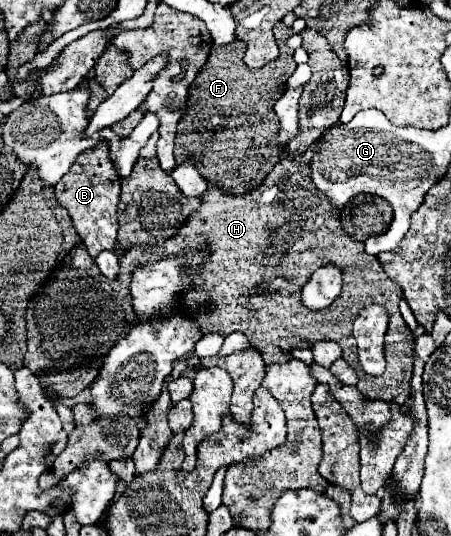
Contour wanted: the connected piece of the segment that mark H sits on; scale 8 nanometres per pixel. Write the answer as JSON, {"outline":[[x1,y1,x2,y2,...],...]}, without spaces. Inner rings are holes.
{"outline":[[300,153,284,155,282,161,274,165,274,169,264,177,264,181,242,195,232,195,224,193,216,183,208,183,206,193,200,197,202,205,196,209,192,215,188,215,188,221,164,243,150,245,150,247,134,247,124,255,124,267,136,267,148,261,158,261,160,257,172,255,172,251,186,249,186,247,200,247,208,243,208,249,212,253,210,263,204,267,204,273,200,273,200,281,196,281,196,287,190,289,188,293,182,295,182,307,184,313,202,325,202,333,218,333,222,337,240,331,244,333,252,347,258,349,264,357,264,363,280,363,280,361,290,361,288,349,296,349,302,345,302,349,312,349,316,341,326,341,332,339,336,341,342,351,346,363,350,363,358,375,358,391,366,395,368,399,378,399,386,403,396,403,404,405,404,401,410,395,410,377,412,377,412,349,414,349,414,335,404,323,399,311,400,297,402,289,386,277,380,261,364,251,364,243,358,243,350,239,342,225,340,225,340,211,336,211,336,205,322,193,318,187,312,183,312,169,310,163,304,161],[322,265,334,265,340,267,342,271,342,291,338,299,334,299,334,305,314,311,302,305,300,291,312,277,316,269],[368,303,382,303,385,306,389,325,385,336,386,371,378,377,368,375,362,371,359,363,358,353,356,353,356,341,352,337,352,321,360,309,364,309]]}

